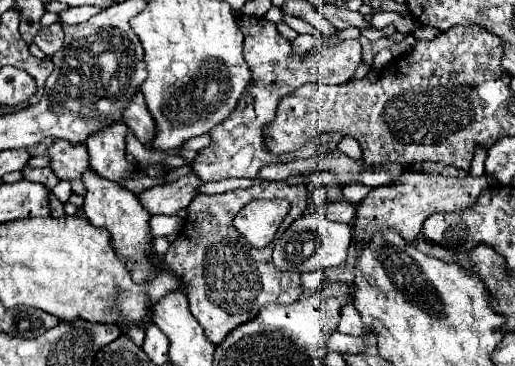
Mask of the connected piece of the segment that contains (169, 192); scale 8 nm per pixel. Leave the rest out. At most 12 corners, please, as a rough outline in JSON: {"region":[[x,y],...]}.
{"region":[[190,171],[140,193],[152,215],[186,209],[204,181]]}

